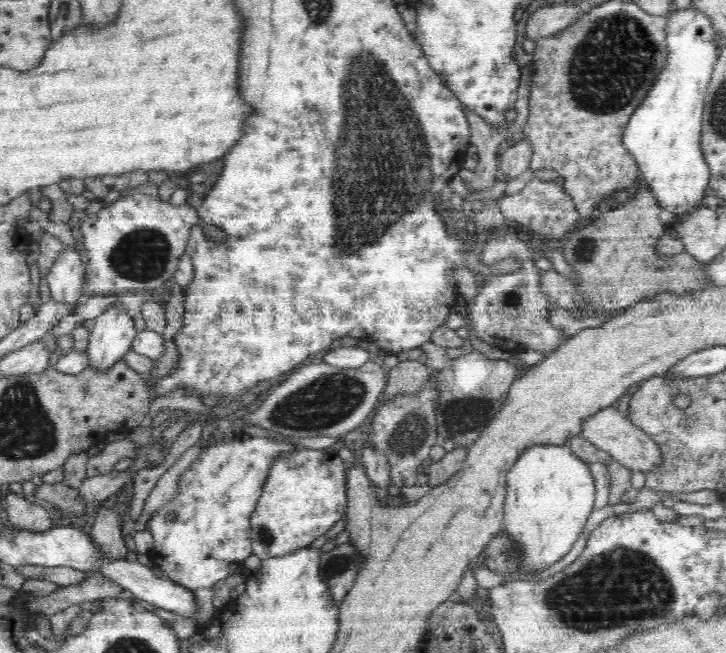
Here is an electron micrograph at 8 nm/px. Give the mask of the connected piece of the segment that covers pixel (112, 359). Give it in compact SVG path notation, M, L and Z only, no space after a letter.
M124 300L108 307L100 316L93 318L92 323L85 352L87 366L95 372L106 372L133 348L139 332L134 326L134 319L127 313Z

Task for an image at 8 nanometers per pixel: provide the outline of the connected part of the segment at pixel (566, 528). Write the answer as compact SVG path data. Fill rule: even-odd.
M534 445L507 474L503 531L519 550L519 568L542 570L566 556L594 510L596 487L588 463L565 445Z

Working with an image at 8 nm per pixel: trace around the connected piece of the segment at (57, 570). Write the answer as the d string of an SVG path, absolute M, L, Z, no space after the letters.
M17 566L17 572L22 574L25 580L48 580L54 582L58 586L68 586L78 584L84 579L87 579L87 574L84 570L76 570L69 566Z

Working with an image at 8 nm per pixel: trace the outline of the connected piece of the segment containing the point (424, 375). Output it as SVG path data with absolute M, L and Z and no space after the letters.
M417 360L399 361L393 368L387 369L387 385L382 404L388 404L394 396L400 394L412 396L420 392L430 378L428 367Z

